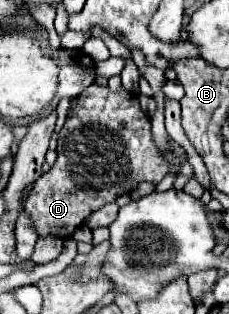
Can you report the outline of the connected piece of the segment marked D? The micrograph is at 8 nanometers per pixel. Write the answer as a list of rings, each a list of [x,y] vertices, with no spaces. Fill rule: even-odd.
[[[92,84],[88,86],[74,102],[72,110],[68,110],[68,120],[64,128],[58,132],[58,160],[50,168],[50,172],[42,174],[24,202],[24,212],[30,216],[30,222],[38,236],[56,236],[70,238],[78,226],[86,222],[86,218],[102,208],[108,202],[114,202],[118,196],[132,192],[140,182],[158,184],[170,170],[168,162],[158,154],[152,134],[150,134],[150,118],[140,108],[138,94],[120,88],[112,92],[108,86]]]

